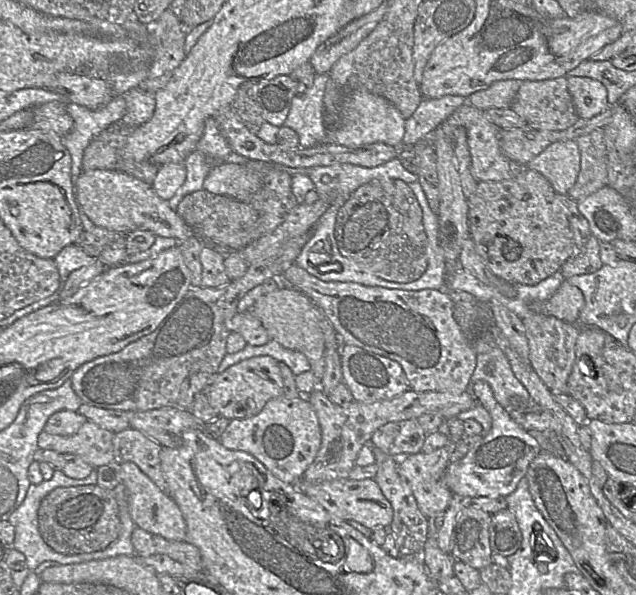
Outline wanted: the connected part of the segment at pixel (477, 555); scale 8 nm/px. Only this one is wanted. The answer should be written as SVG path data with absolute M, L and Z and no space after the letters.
M467 503L457 515L450 555L478 570L492 563L489 527L492 514Z

